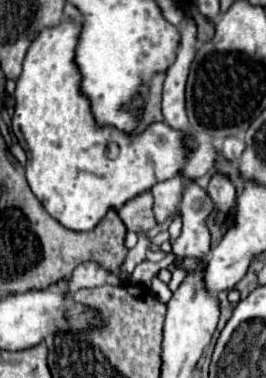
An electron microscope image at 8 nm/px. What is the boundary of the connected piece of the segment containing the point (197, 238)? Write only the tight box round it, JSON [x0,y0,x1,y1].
[172,182,214,264]

